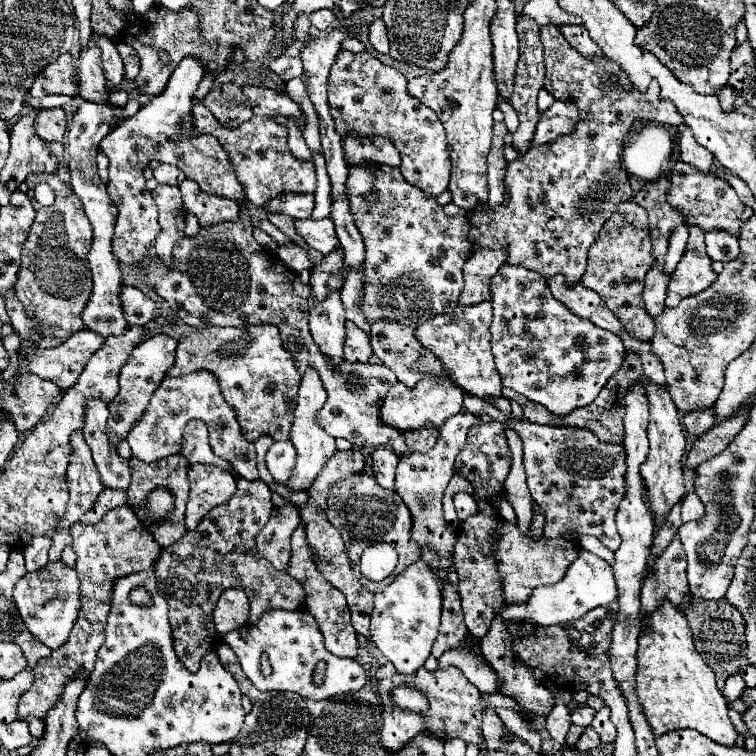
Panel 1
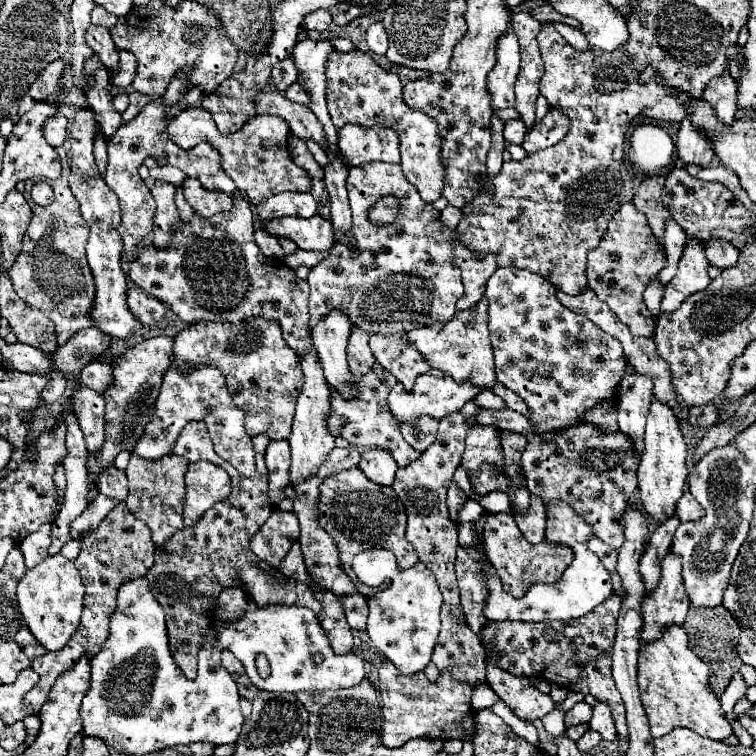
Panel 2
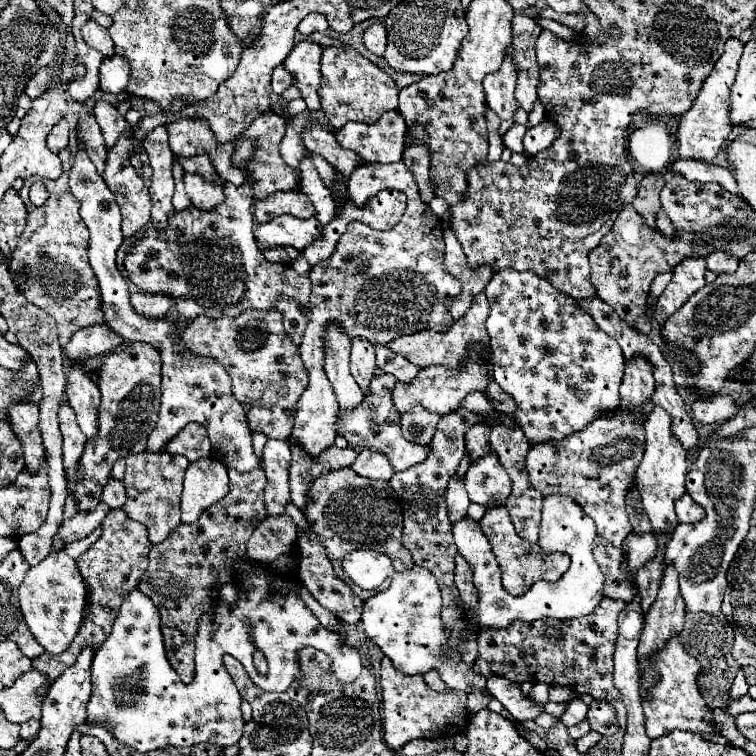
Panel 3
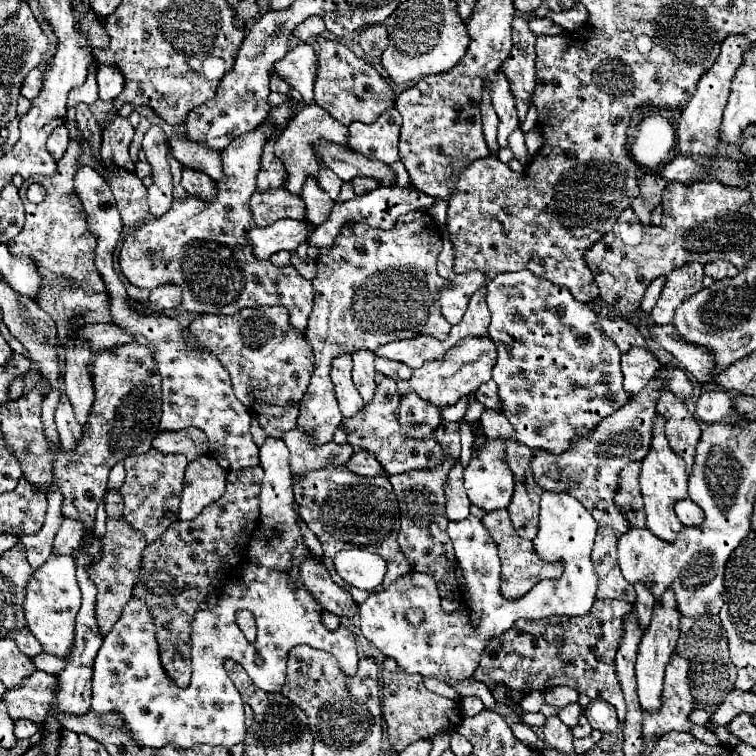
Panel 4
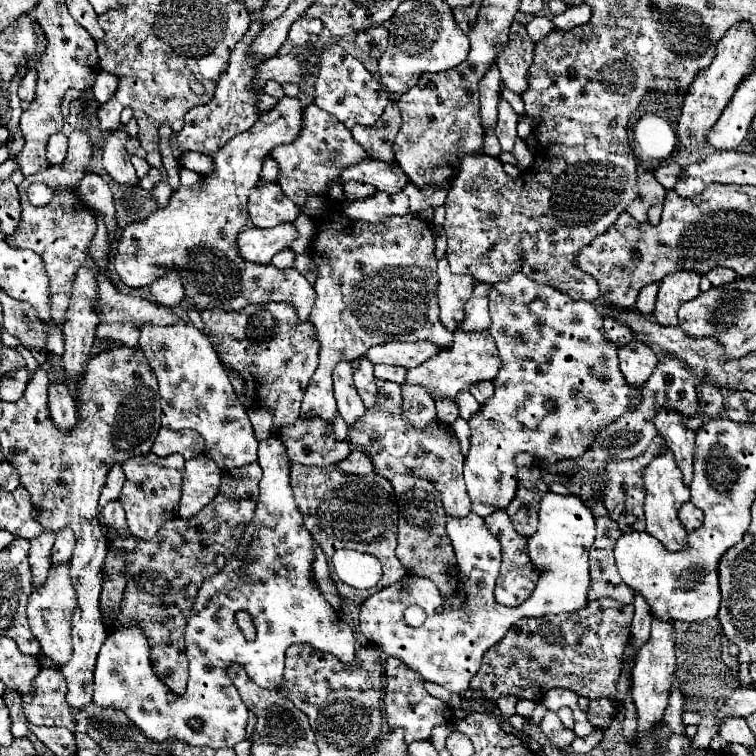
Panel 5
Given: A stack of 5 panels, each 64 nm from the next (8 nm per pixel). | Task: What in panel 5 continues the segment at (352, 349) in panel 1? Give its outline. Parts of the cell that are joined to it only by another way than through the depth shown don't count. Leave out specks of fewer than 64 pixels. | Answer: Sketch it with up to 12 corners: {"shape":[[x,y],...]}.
{"shape":[[360,356],[354,368],[356,386],[364,406],[374,406],[378,386],[374,364]]}

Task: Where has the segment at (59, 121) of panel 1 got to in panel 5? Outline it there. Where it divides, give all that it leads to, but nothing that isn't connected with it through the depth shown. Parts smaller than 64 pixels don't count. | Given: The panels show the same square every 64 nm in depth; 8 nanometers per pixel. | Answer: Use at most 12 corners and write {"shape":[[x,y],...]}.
{"shape":[[62,132],[50,136],[48,158],[52,166],[64,160],[68,138]]}

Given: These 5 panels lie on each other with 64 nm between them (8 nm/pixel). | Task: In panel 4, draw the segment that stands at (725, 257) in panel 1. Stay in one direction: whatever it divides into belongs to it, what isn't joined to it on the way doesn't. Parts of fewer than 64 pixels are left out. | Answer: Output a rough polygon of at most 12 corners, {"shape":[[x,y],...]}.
{"shape":[[714,260],[704,272],[718,280],[738,274],[738,268],[728,260]]}

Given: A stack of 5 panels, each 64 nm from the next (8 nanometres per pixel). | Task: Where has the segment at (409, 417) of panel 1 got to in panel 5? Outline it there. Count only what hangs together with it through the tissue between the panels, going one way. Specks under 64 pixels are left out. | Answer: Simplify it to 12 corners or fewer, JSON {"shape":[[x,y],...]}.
{"shape":[[454,330],[442,350],[406,382],[432,398],[492,380],[500,366],[488,330]]}

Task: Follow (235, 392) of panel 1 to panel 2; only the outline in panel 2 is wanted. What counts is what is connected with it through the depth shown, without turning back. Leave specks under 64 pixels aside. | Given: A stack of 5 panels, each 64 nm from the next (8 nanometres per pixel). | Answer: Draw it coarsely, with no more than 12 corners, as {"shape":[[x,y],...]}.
{"shape":[[198,322],[178,366],[226,376],[250,438],[286,440],[300,358],[280,324]]}

